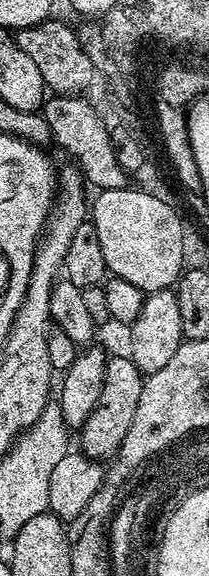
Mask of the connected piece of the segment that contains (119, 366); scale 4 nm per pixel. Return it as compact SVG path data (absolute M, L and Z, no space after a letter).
M112 354L105 369L105 385L101 389L101 397L97 397L97 405L93 409L86 427L78 432L82 454L96 461L107 461L116 454L118 447L128 433L129 427L136 416L137 405L144 382L144 372L126 354Z

